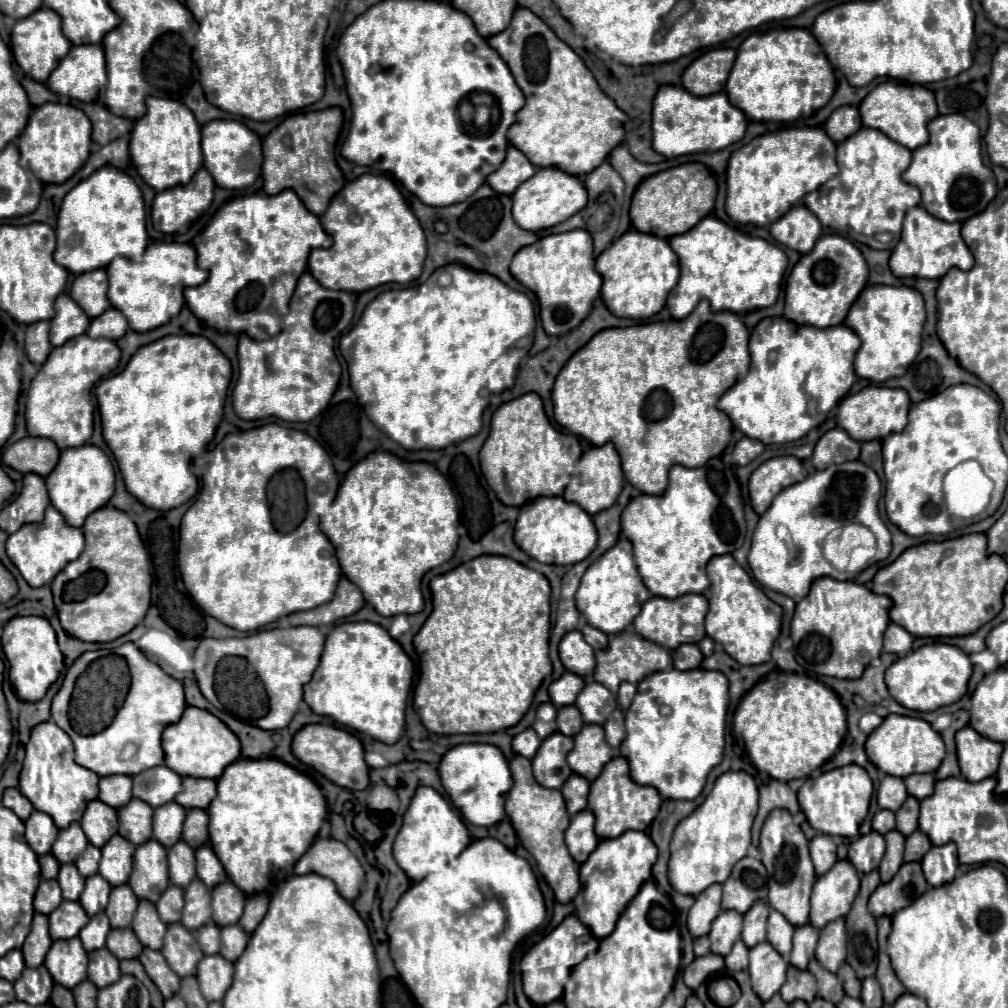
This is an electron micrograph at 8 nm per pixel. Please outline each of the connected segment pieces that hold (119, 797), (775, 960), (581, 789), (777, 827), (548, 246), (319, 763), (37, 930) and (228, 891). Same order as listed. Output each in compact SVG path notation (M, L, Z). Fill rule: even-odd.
M114 774L114 776L104 776L100 778L100 800L104 804L110 804L110 808L118 810L122 806L126 806L132 800L132 784L130 784L130 776L124 774Z
M762 942L754 948L750 948L750 982L754 992L760 996L762 1002L770 1000L780 986L786 982L786 960L768 944Z
M572 774L570 780L566 780L566 784L560 788L564 800L566 800L566 808L570 812L570 816L586 810L586 800L588 800L588 792L590 792L590 782L578 774Z
M772 812L770 820L766 820L762 834L760 834L760 852L762 852L762 864L768 870L768 904L782 912L786 920L794 926L808 924L810 914L810 892L814 886L814 864L810 860L808 852L808 840L804 832L794 826L794 820L788 812Z
M586 230L550 234L516 252L510 274L530 288L540 304L540 320L548 336L562 336L574 330L590 312L594 298L600 294L602 278L594 270L592 240Z
M308 724L302 730L296 732L292 740L292 754L304 762L306 766L314 768L322 776L326 776L330 782L348 788L348 790L366 790L368 780L368 766L364 762L364 748L360 740L346 730L324 726L324 724Z
M34 914L30 934L22 946L24 962L28 968L38 968L42 966L48 950L50 950L50 934L48 934L48 918L44 914Z
M230 880L218 884L218 888L214 888L212 892L212 908L214 908L214 924L216 926L230 926L236 924L238 918L242 916L244 910L244 896L242 892L238 892L238 888L234 888L234 884L230 884Z

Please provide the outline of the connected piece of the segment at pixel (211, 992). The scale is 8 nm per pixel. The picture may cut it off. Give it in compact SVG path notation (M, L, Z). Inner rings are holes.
M220 954L204 956L202 964L198 964L196 978L208 1002L220 1002L224 998L226 990L232 984L232 976L234 976L234 964L224 960Z

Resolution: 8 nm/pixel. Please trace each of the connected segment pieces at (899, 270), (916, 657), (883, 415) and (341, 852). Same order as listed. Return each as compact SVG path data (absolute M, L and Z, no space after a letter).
M922 206L910 208L904 218L902 238L890 256L890 268L894 276L898 278L920 276L920 278L940 280L950 268L970 270L974 266L974 256L964 244L960 236L960 228L962 224L950 224L950 222L930 216Z
M926 644L910 652L908 656L896 660L886 670L886 686L890 696L898 704L910 710L930 712L958 702L968 690L970 676L972 676L972 662L966 652L950 644Z
M868 386L854 396L846 396L838 406L838 426L848 432L852 440L868 442L868 440L882 440L888 434L902 432L908 424L908 410L910 398L902 388L886 388L886 386Z
M316 838L306 854L296 862L294 874L320 874L334 880L340 894L354 902L364 882L364 868L344 842L334 838Z

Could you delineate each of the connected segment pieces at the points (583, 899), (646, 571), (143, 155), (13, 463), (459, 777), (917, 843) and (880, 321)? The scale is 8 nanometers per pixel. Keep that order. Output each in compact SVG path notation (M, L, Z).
M624 832L614 840L600 840L598 848L590 854L590 860L580 866L582 890L574 898L576 916L594 932L598 940L610 936L614 926L628 906L628 902L638 894L644 882L652 878L652 864L656 860L654 842L644 832Z
M712 458L702 468L686 468L686 466L672 466L670 468L670 484L662 496L640 494L624 508L620 516L622 534L634 546L634 562L642 576L644 586L662 598L678 598L684 594L702 594L710 582L706 578L706 564L712 556L718 554L732 554L744 544L746 536L746 522L744 510L740 500L740 486L736 474L730 466L726 466L720 458Z
M150 96L146 98L146 106L146 116L136 120L130 134L130 158L136 172L156 192L178 184L188 184L194 172L202 168L200 124L182 102Z
M26 436L4 450L2 462L22 474L32 472L46 478L58 464L58 456L60 450L52 440Z
M460 744L448 750L440 762L440 778L452 804L476 826L492 826L504 818L504 796L512 788L512 776L502 752L492 744Z
M916 830L914 834L910 834L908 838L906 838L906 852L904 852L904 860L906 862L920 862L922 860L922 856L928 852L932 848L932 842L930 842L930 838L924 834L924 832L920 832L920 830Z
M866 286L852 304L844 322L862 340L854 360L856 374L876 384L882 384L888 378L904 376L922 348L924 322L926 310L918 290L906 286Z

